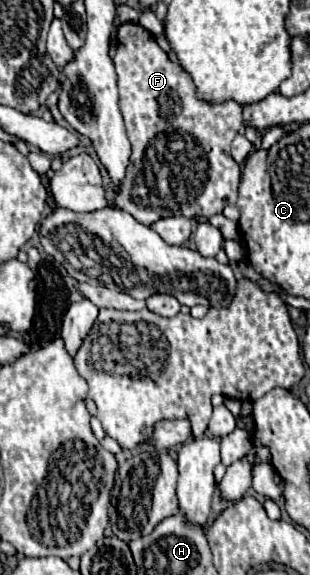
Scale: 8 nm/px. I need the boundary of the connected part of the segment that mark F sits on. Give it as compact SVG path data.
M122 24L118 28L118 50L114 56L114 64L116 64L116 74L118 74L118 92L120 92L120 110L124 116L124 124L126 124L126 134L128 140L132 144L132 156L130 156L130 166L126 172L126 180L122 180L122 186L118 186L116 190L116 200L114 206L130 212L140 224L144 226L152 226L158 218L166 218L166 216L186 216L186 218L210 218L212 214L218 214L224 210L224 206L234 204L236 196L238 196L238 184L240 184L240 166L234 162L234 158L230 156L230 144L234 140L234 134L238 134L240 128L244 128L244 120L242 120L242 106L238 102L224 102L224 104L206 104L206 102L198 102L196 100L196 86L190 80L190 76L178 66L172 64L166 56L166 52L156 44L154 36L144 30L138 24Z

